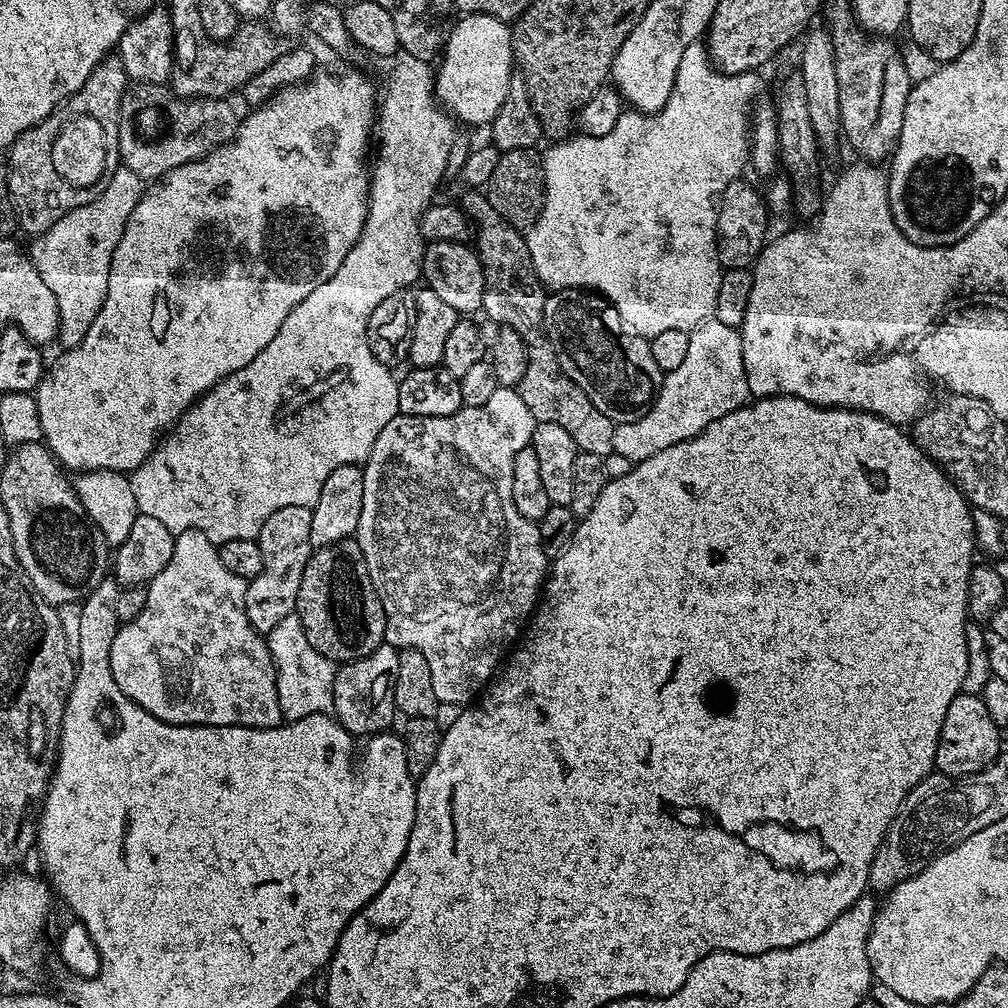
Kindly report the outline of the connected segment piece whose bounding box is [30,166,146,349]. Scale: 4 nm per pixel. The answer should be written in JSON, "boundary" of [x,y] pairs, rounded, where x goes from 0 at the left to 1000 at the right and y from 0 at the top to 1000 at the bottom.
{"boundary":[[[122,165],[116,166],[96,195],[87,202],[70,207],[64,214],[58,216],[50,228],[31,239],[31,260],[56,297],[56,307],[60,313],[58,334],[64,346],[77,343],[85,335],[105,296],[109,260],[121,236],[121,228],[144,189],[145,183],[140,175]]]}

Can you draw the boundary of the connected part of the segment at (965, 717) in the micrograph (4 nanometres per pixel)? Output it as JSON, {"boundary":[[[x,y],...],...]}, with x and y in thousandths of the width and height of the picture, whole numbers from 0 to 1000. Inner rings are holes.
{"boundary":[[[953,688],[942,696],[942,704],[938,704],[938,712],[935,712],[935,728],[931,732],[928,761],[936,769],[945,772],[964,770],[974,766],[989,753],[992,746],[993,719],[982,712],[982,704],[978,704],[975,693],[968,688]]]}

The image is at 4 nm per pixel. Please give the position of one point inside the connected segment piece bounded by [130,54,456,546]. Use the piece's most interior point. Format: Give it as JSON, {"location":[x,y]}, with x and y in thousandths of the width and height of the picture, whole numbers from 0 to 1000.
{"location":[313,395]}

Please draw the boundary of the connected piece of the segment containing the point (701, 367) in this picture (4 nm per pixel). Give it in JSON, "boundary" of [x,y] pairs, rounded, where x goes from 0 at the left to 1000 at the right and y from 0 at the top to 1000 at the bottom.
{"boundary":[[[703,315],[682,330],[683,342],[679,345],[679,354],[675,362],[666,370],[660,372],[651,392],[651,398],[637,415],[624,421],[613,421],[609,427],[608,449],[623,458],[634,458],[669,442],[678,437],[684,437],[694,432],[704,419],[716,415],[729,405],[738,404],[744,390],[741,383],[741,371],[737,361],[737,335],[729,324],[717,322],[709,315]]]}

